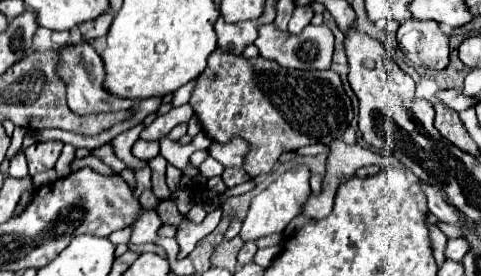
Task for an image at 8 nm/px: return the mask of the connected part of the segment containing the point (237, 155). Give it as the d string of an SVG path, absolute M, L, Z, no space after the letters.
M235 138L235 142L229 142L229 146L219 146L219 142L213 142L209 146L209 154L215 160L219 160L223 166L241 168L243 166L243 154L247 154L247 144L239 142L239 138Z

